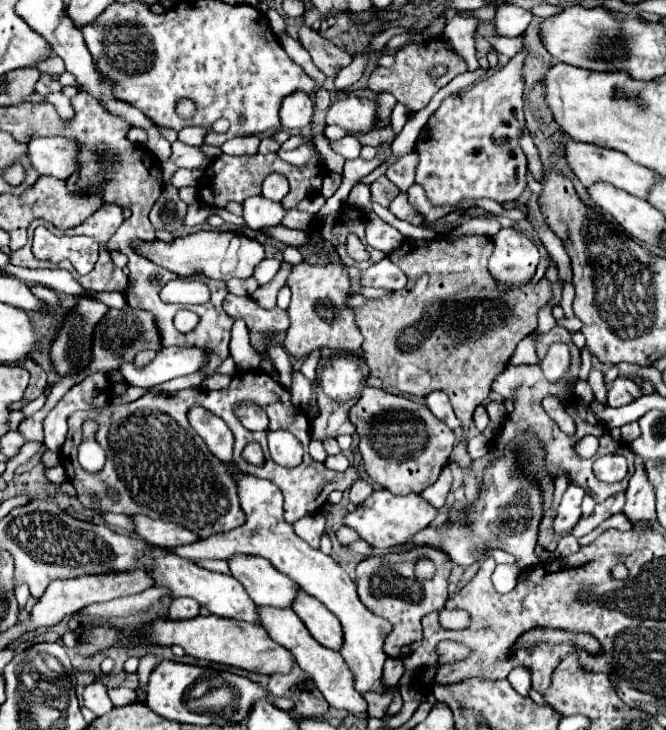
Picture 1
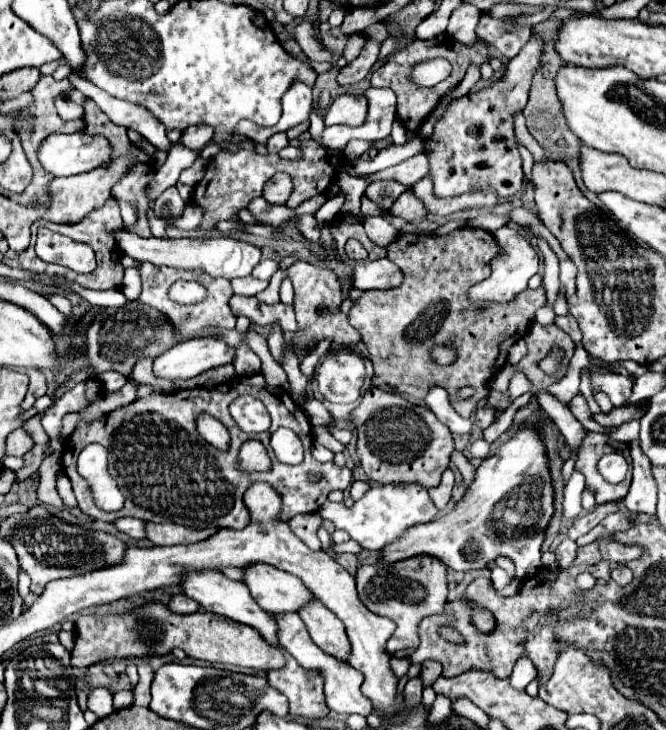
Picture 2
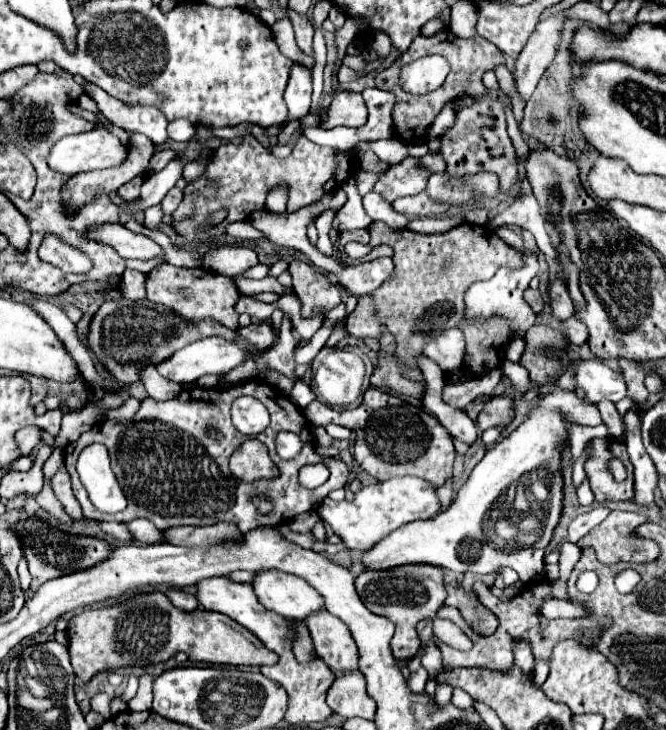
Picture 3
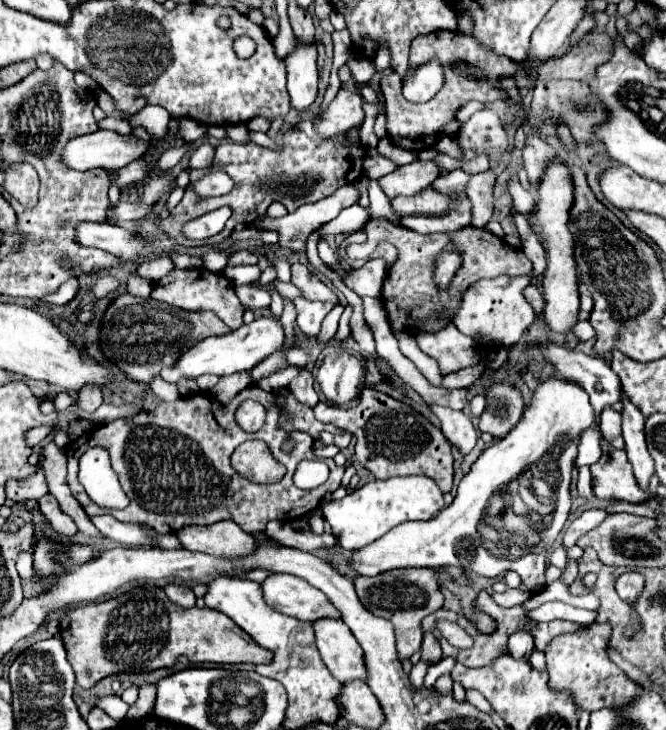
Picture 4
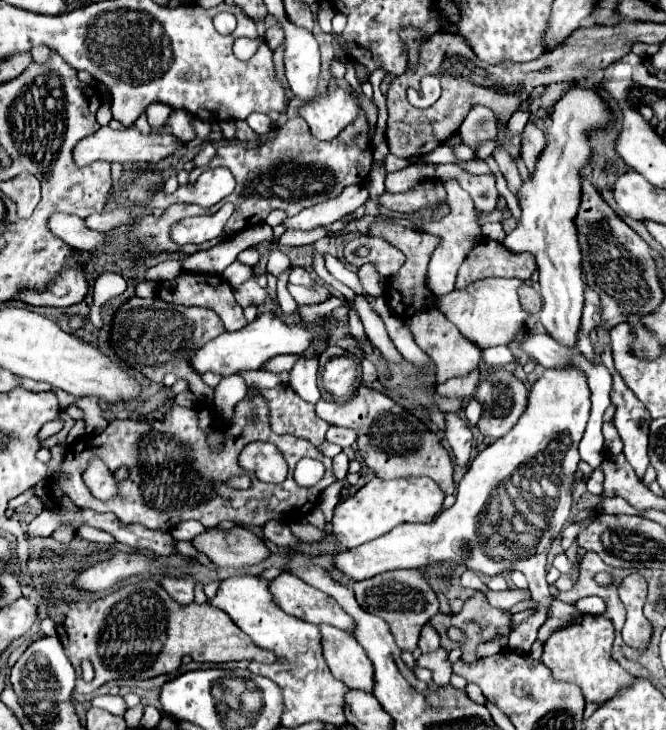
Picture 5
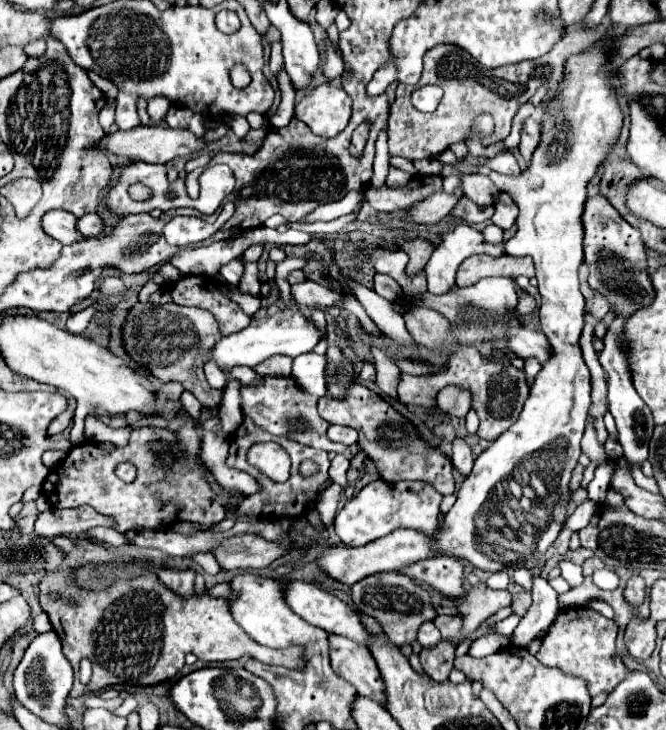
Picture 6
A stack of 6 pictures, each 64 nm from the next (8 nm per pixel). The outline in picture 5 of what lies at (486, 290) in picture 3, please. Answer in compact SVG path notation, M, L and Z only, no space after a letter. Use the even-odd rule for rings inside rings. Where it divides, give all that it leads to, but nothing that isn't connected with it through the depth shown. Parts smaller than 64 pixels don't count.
M484 278L474 284L470 284L464 290L454 290L452 294L438 296L440 310L446 312L446 318L456 324L456 328L472 342L476 342L480 348L498 346L498 344L510 344L524 328L526 318L530 312L522 308L518 288L524 284L520 278Z

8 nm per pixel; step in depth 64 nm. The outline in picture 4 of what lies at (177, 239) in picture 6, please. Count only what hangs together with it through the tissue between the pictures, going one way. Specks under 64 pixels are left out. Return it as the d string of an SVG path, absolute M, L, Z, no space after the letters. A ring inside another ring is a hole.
M228 206L218 208L218 210L214 210L214 212L208 212L208 214L196 218L196 220L188 222L188 224L182 228L182 232L184 232L188 238L194 238L194 240L210 238L210 236L218 234L218 232L224 228L226 220L230 218L230 212L232 212L232 210L230 210Z

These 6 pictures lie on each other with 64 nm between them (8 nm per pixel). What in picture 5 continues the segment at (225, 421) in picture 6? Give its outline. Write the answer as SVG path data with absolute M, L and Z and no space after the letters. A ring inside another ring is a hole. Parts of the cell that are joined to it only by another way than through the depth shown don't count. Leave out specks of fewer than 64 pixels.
M232 374L220 380L220 384L214 388L214 406L222 420L230 420L234 404L246 396L246 390L248 386L240 374Z

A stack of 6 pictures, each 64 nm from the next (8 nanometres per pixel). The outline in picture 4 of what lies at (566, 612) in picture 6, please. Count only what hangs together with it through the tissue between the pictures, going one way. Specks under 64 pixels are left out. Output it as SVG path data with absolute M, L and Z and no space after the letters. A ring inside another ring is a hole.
M592 624L590 628L586 628L580 634L566 634L566 636L558 636L554 638L548 648L546 648L546 666L548 666L548 686L552 690L566 690L570 692L578 712L586 710L586 712L596 712L600 708L620 708L620 704L628 704L628 700L632 700L632 696L636 696L636 692L640 692L640 688L608 658L606 654L606 646L610 640L610 626L608 624Z

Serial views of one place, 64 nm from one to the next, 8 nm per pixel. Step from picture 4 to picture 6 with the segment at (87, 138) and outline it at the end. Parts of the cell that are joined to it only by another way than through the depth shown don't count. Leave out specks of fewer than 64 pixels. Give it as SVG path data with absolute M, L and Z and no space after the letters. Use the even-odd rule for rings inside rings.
M136 126L132 130L108 132L92 148L96 148L102 154L114 154L114 156L126 158L126 160L142 160L142 162L166 164L168 160L172 160L176 156L188 156L192 152L202 150L204 148L204 140L202 138L196 138L188 130L172 130L168 126L146 126L146 128L144 126Z

